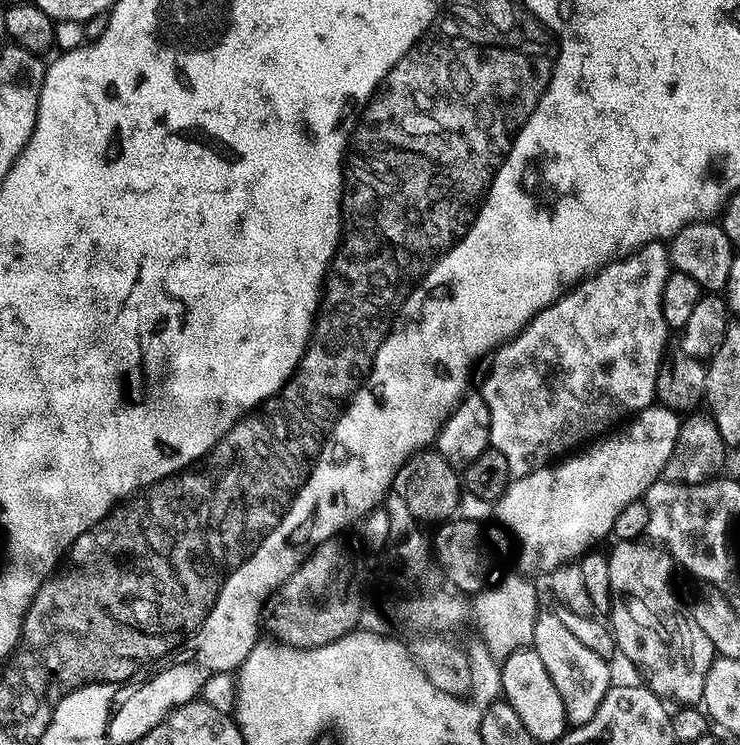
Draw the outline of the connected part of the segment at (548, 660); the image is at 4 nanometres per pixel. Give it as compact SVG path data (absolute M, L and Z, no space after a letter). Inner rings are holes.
M539 611L533 628L532 643L550 678L561 695L562 706L571 727L584 725L596 713L602 698L612 685L609 661L589 650L561 621L555 611Z

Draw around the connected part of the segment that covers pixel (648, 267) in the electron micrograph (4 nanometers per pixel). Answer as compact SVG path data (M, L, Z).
M657 242L648 244L645 248L639 248L631 256L626 256L623 260L613 260L600 271L594 272L591 276L581 280L579 284L565 292L559 300L555 300L551 306L543 308L511 342L501 344L496 349L491 357L491 360L493 359L492 369L489 370L488 377L484 380L482 393L490 412L489 438L491 447L498 449L505 456L506 462L510 462L513 477L525 476L539 468L547 468L557 458L603 437L605 433L619 425L616 424L619 420L625 419L624 421L627 421L639 414L642 409L653 407L656 399L658 370L665 363L664 347L667 346L668 335L670 335L668 323L662 314L662 290L666 286L669 271L670 261L667 243Z

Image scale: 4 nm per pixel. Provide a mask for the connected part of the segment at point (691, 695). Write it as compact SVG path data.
M643 539L621 540L613 545L612 552L607 553L612 587L610 627L617 634L628 635L619 637L619 655L645 672L643 683L661 700L673 700L676 706L699 705L707 671L718 653L686 608L684 612L672 589L671 554Z

